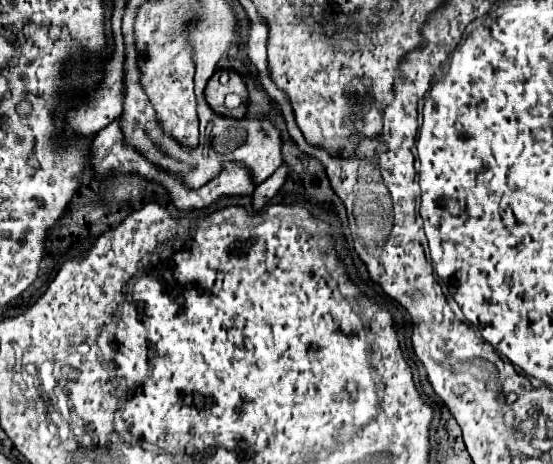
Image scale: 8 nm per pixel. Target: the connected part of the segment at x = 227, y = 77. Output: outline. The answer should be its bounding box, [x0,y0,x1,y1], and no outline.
[205,68,249,116]

